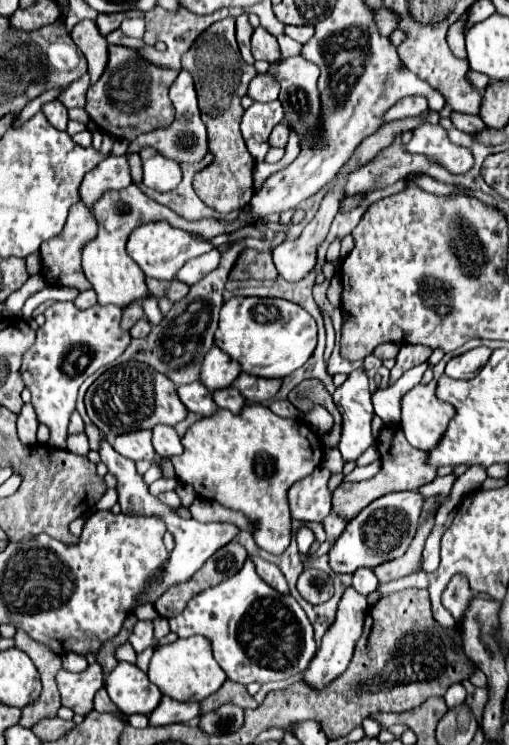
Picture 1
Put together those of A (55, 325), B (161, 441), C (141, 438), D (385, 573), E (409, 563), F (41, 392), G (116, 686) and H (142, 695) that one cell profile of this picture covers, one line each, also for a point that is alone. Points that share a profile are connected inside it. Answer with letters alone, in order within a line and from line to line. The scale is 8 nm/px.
A F
B
C
D E
G H

